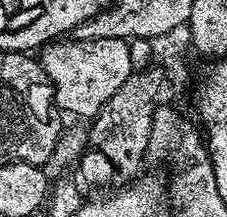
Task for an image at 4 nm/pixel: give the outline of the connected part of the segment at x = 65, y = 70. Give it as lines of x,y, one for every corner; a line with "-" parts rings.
70,37
68,40
54,40
40,51
39,61
53,88
56,109
78,114
86,120
97,115
103,104
107,104
107,100
119,92
123,80
127,80
134,72
129,43
124,38
83,40

